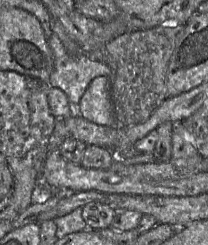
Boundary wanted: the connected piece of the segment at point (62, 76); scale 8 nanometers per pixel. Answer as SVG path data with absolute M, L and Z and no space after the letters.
M54 33L48 39L53 53L54 69L50 75L48 85L61 89L68 97L72 106L77 106L89 83L98 76L109 76L111 68L102 62L92 60L88 55L71 55L67 52L58 36Z

